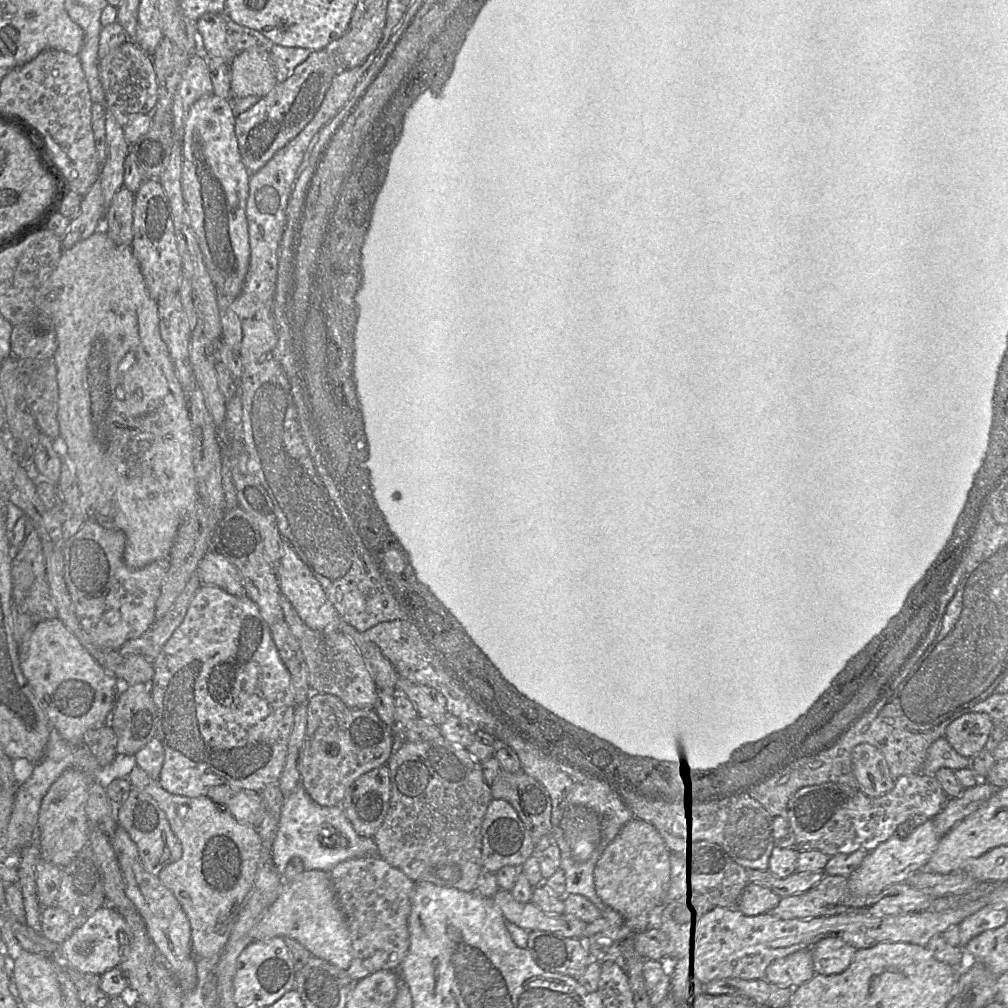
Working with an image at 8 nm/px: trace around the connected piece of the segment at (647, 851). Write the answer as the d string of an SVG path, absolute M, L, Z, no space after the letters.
M632 819L629 821L618 833L615 839L605 848L602 855L598 859L594 868L594 885L595 891L601 901L618 912L623 920L623 924L630 929L630 936L632 937L637 933L643 932L650 927L660 927L660 913L663 910L663 905L666 903L666 895L670 888L670 852L666 847L663 838L660 836L658 831L649 823Z

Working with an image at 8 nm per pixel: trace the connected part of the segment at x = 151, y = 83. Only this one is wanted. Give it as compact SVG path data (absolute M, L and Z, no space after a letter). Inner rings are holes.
M125 41L99 62L99 79L105 99L118 123L125 127L138 115L151 115L158 100L152 57L136 43Z

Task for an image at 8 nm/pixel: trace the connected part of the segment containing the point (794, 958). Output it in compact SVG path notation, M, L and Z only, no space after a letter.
M810 948L773 961L765 972L764 979L780 988L797 988L814 976Z

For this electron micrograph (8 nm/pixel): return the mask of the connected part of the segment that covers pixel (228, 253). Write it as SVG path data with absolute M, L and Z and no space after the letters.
M216 95L197 100L190 108L180 141L182 151L181 186L190 226L216 292L235 299L241 292L249 266L250 247L245 215L250 173L242 162L235 136L232 102Z

